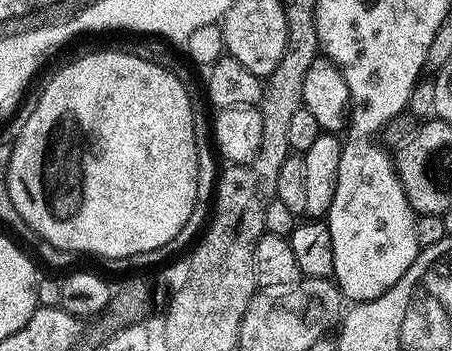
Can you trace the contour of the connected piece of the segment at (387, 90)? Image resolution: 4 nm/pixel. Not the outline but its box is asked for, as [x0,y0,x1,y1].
[315,16,433,302]

